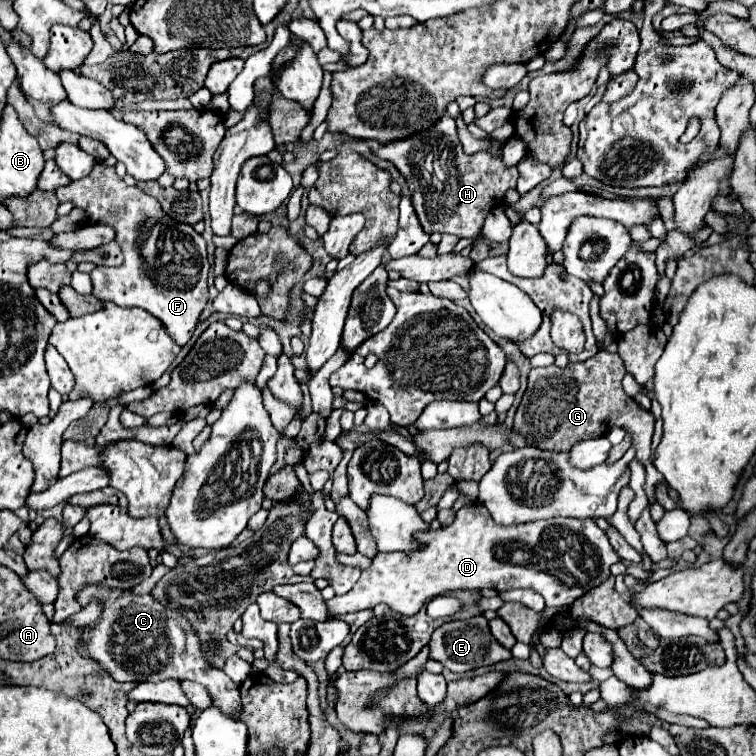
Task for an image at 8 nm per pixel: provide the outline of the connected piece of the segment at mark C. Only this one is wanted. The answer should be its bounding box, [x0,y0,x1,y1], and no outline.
[77,584,239,716]

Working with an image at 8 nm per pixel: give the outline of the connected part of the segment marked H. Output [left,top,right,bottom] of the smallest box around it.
[367,114,517,240]

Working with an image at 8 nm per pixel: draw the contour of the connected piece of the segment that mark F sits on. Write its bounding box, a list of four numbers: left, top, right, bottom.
[55,162,209,348]

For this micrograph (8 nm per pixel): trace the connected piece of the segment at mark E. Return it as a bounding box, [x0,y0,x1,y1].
[429,616,513,674]

